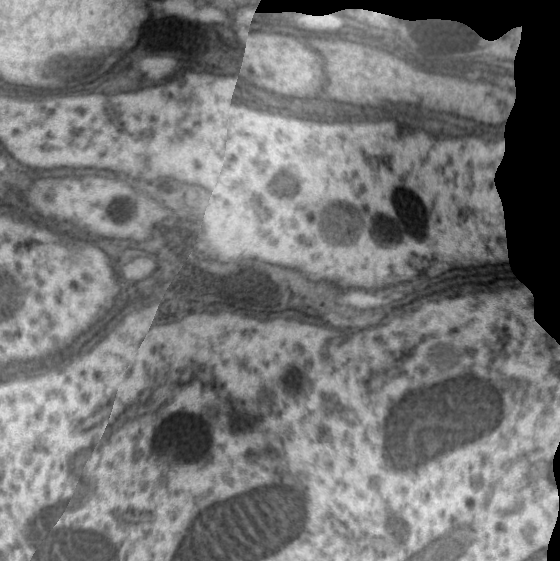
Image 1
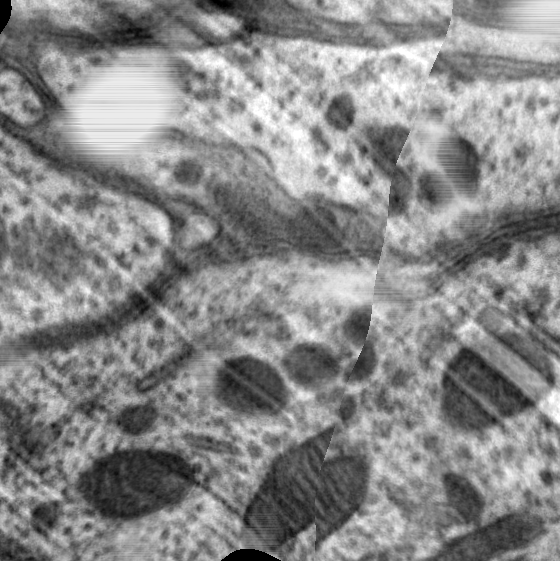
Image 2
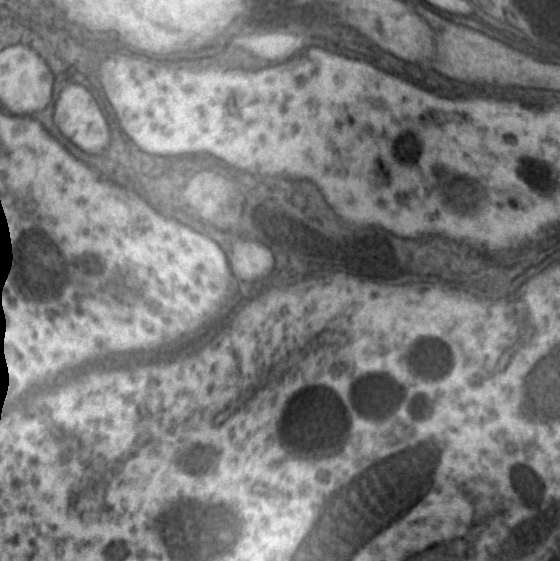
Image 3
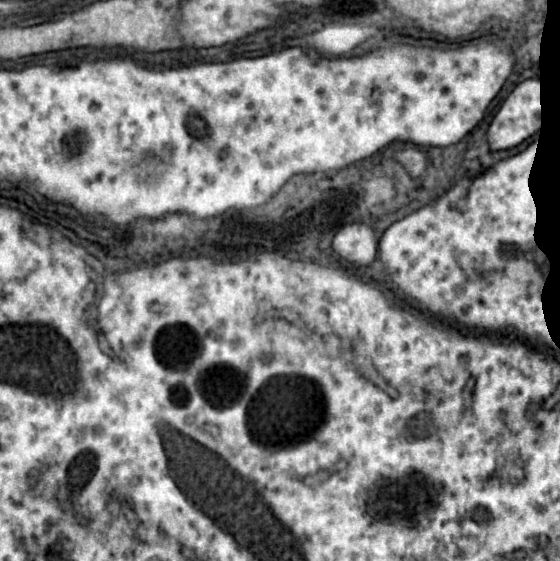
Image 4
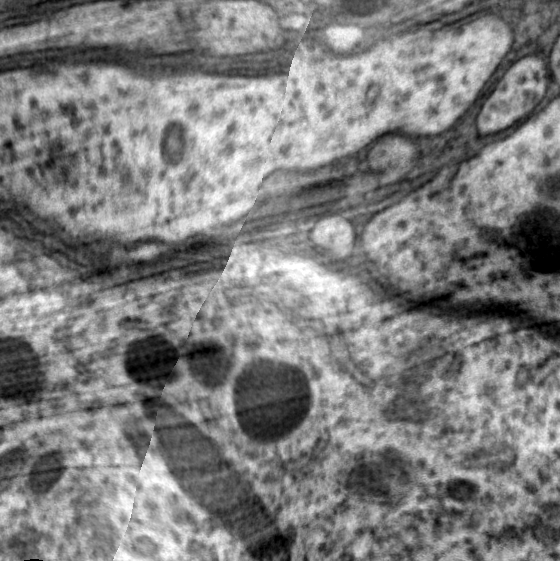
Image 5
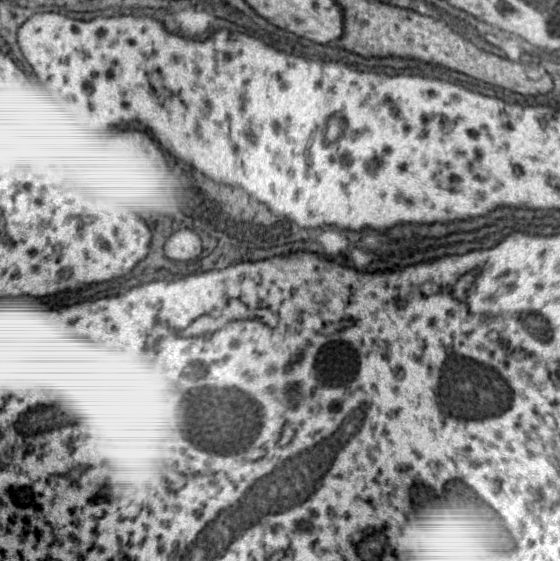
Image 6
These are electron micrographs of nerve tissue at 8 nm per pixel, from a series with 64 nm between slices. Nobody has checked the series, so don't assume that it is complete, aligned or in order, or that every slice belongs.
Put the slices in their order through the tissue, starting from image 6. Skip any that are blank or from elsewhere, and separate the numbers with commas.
6, 5, 4, 3, 2, 1

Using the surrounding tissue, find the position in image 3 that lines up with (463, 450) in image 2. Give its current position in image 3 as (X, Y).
(531, 442)

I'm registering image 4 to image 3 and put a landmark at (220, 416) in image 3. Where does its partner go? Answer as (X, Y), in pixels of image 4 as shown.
(392, 391)

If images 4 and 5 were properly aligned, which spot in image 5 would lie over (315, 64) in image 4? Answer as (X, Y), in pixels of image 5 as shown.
(317, 61)

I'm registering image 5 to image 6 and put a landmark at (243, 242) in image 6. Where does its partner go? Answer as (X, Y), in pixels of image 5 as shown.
(263, 222)

